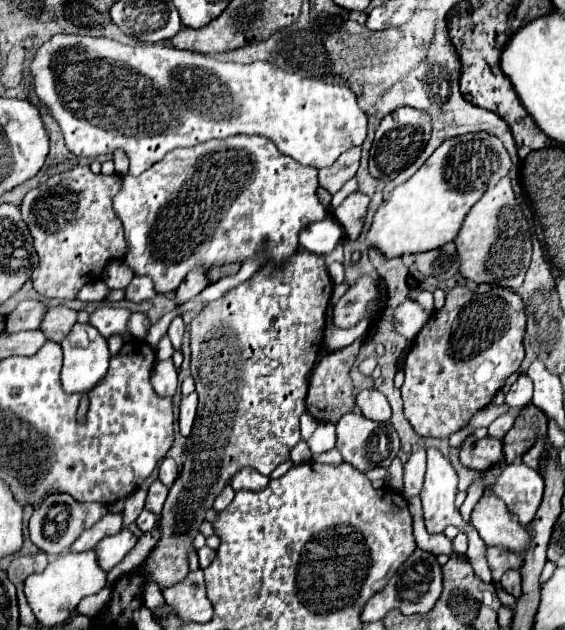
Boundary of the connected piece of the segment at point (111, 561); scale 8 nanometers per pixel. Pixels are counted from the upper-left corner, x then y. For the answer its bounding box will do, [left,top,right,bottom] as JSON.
[95,529,137,571]

